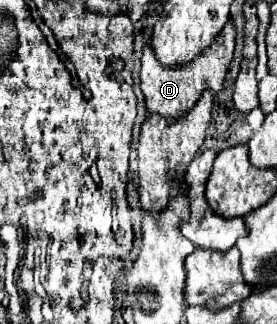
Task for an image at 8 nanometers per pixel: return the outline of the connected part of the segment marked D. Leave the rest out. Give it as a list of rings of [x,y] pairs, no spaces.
[[[227,20],[223,30],[215,36],[209,50],[203,50],[199,54],[199,58],[195,58],[187,64],[179,64],[175,68],[167,68],[161,62],[157,62],[155,50],[153,50],[151,42],[147,42],[143,48],[143,54],[141,54],[141,90],[145,94],[147,110],[157,112],[167,118],[169,116],[177,118],[185,110],[189,110],[189,106],[193,106],[193,102],[197,102],[197,98],[201,96],[201,92],[205,88],[211,88],[213,92],[221,90],[229,62],[233,58],[233,48],[235,48],[235,28],[233,28],[231,20]]]

